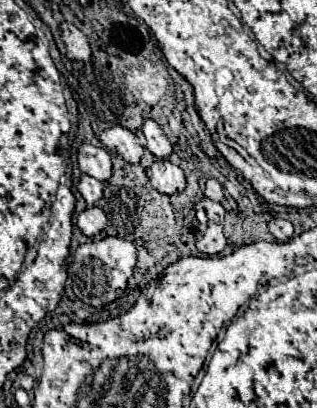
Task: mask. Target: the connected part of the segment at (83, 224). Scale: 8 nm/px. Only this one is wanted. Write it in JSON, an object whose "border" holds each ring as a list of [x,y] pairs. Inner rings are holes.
{"border":[[[91,207],[91,209],[85,209],[79,217],[77,217],[77,227],[83,231],[83,235],[87,237],[95,237],[97,233],[103,231],[107,223],[107,217],[105,213],[99,209],[99,207]]]}

